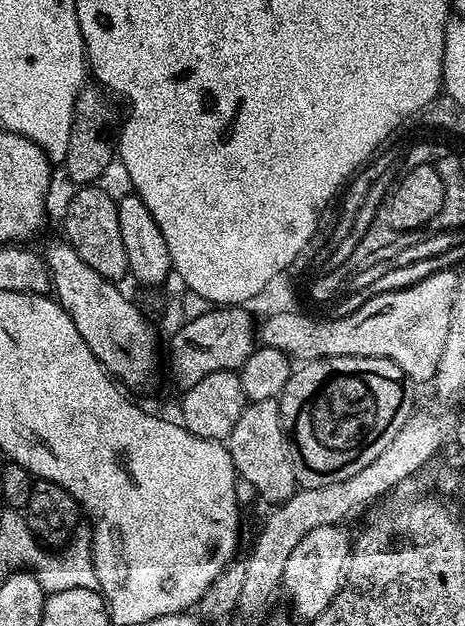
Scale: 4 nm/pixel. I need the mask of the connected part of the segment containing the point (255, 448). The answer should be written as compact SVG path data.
M263 399L248 402L243 415L239 415L239 423L231 427L227 448L233 466L237 468L238 478L244 484L246 481L263 500L270 501L270 506L280 505L285 501L287 491L298 488L295 467L289 458L289 438L285 435L281 422L281 407L277 401Z

